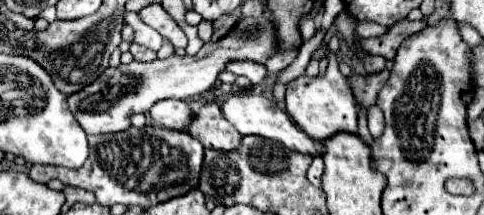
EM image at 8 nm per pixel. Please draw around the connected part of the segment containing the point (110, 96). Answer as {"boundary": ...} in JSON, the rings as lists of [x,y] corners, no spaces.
{"boundary":[[[241,18],[231,32],[219,40],[209,40],[195,56],[171,54],[165,60],[155,58],[153,62],[129,62],[117,68],[107,68],[93,84],[69,96],[69,108],[79,120],[87,134],[111,134],[123,132],[131,126],[131,116],[147,112],[155,102],[165,98],[189,100],[209,90],[217,76],[227,68],[229,60],[255,60],[263,64],[279,50],[279,38],[275,24],[267,18]]]}

